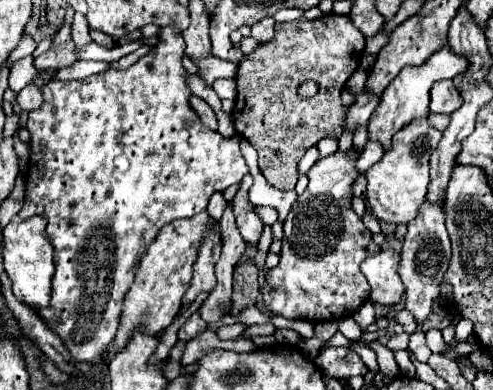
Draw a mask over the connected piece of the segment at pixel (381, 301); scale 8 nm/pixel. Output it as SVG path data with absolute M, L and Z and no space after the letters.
M382 249L378 255L368 257L360 269L368 279L372 293L370 299L378 305L396 305L404 295L404 283L398 275L400 255L390 249Z

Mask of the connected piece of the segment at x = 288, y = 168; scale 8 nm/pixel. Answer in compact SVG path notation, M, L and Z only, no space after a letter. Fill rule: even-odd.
M324 15L316 21L300 17L290 23L276 23L274 39L268 43L260 43L256 51L246 55L246 59L238 65L238 97L232 111L234 127L236 133L240 133L258 151L258 167L272 187L282 191L294 189L300 175L298 163L304 153L324 137L342 137L342 125L348 109L344 107L340 95L348 77L358 69L360 57L364 57L364 43L364 35L354 27L352 19L348 17ZM308 79L314 79L320 85L320 91L312 99L298 99L296 87Z

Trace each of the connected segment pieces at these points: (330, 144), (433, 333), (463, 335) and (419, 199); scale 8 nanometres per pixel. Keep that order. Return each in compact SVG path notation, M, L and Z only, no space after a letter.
M326 139L326 141L320 141L316 147L318 147L318 157L328 157L338 151L338 141Z
M428 329L428 331L426 331L426 343L428 343L428 347L430 347L434 353L444 353L444 351L448 349L448 345L446 345L444 339L442 339L440 329Z
M460 319L460 321L456 323L454 331L456 331L456 341L464 341L464 339L468 339L468 337L472 335L472 325L470 325L470 321Z
M426 119L412 121L410 125L406 125L406 129L398 131L392 137L390 153L384 153L380 163L376 163L366 171L368 207L378 219L400 225L410 223L416 217L418 207L424 203L428 193L428 159L440 139L442 133L436 131L432 125L428 125Z

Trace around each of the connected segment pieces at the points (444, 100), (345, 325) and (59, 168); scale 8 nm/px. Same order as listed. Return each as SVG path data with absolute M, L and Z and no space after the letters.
M438 81L430 93L430 113L446 113L450 115L462 105L460 93L454 89L452 81Z
M346 317L346 319L340 319L337 321L338 330L350 341L357 341L362 336L360 326L355 322L352 317Z
M162 27L160 31L160 43L142 59L138 59L132 67L128 67L126 71L114 71L108 69L104 73L98 75L90 75L88 79L82 81L52 81L48 85L42 87L42 95L44 95L44 103L42 107L34 109L28 113L28 123L26 129L30 131L30 149L32 149L32 157L30 157L30 165L28 165L28 177L26 177L26 199L24 205L20 209L20 217L26 219L34 213L40 213L46 217L48 221L48 239L54 247L54 277L52 277L52 295L50 295L50 305L44 309L38 309L40 319L48 325L50 331L54 331L66 345L70 357L74 361L96 361L98 357L104 357L108 351L108 345L114 341L118 325L120 325L120 317L122 317L122 307L124 307L124 297L128 293L128 289L134 283L136 271L140 267L140 259L144 257L148 245L156 239L158 231L176 221L176 219L186 219L192 217L200 211L206 209L208 199L214 191L224 191L234 183L240 183L244 175L250 173L242 153L240 153L240 137L232 135L232 137L222 137L218 131L206 129L196 113L190 109L188 105L188 97L190 97L190 89L186 85L186 69L182 67L182 55L184 55L184 41L180 35L180 29L174 27Z

